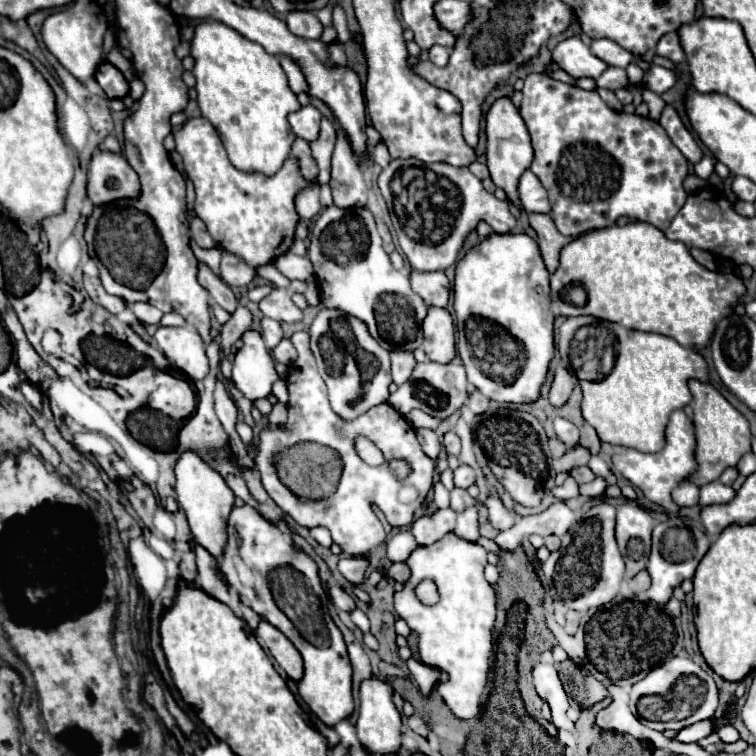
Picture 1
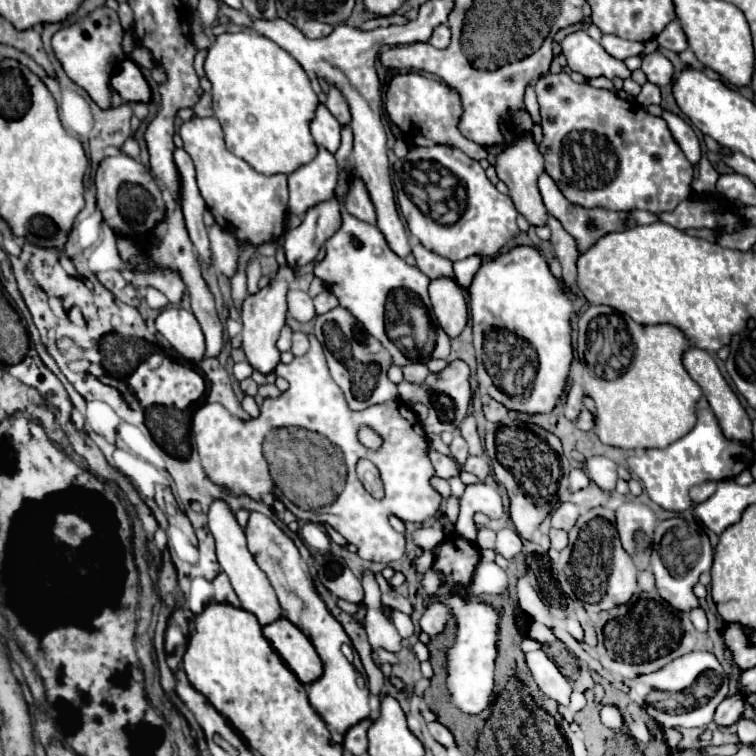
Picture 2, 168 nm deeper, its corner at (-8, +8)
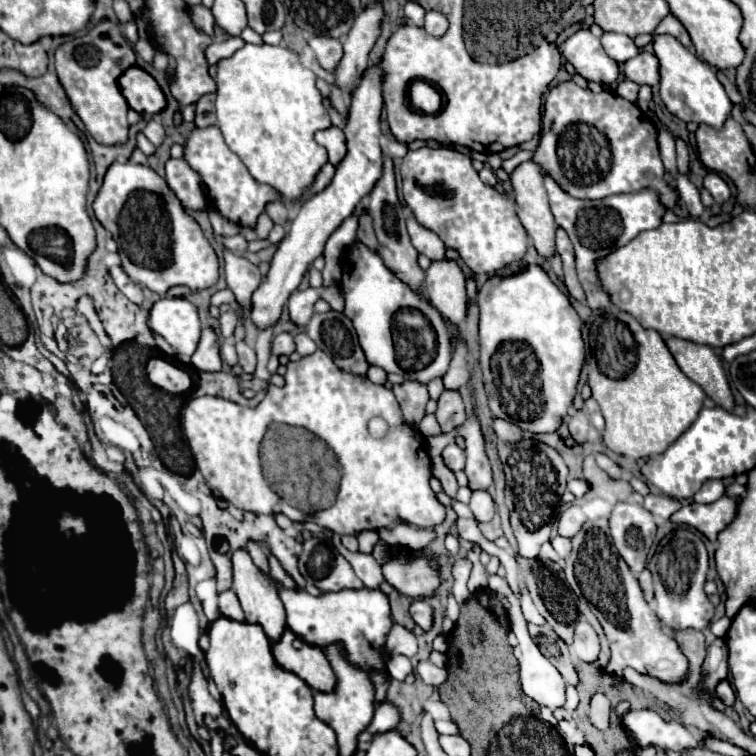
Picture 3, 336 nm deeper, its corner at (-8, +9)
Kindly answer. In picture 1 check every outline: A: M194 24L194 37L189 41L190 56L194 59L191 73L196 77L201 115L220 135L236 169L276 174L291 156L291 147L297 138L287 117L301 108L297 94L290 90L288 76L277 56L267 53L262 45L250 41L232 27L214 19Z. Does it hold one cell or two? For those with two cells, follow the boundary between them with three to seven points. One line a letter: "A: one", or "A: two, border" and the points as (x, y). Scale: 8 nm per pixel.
A: one

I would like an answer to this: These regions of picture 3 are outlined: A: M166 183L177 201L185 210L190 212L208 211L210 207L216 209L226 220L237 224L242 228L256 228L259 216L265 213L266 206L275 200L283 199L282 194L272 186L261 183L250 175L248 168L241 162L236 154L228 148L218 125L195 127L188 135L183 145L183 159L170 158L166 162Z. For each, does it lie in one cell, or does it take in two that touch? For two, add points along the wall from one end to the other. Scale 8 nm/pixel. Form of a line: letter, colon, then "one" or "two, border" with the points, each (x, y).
A: two, border (182, 159), (199, 177), (203, 194), (210, 206)

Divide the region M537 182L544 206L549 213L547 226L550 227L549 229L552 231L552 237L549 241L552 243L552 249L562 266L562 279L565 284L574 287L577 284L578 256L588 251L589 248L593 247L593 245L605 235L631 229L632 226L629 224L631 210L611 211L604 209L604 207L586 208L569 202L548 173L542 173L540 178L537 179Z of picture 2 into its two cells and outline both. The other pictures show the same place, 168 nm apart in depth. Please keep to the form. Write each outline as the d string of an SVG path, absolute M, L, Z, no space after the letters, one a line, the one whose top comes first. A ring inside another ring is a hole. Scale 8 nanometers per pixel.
M542 173L540 178L537 179L537 182L544 206L546 207L549 216L558 219L566 232L571 235L571 237L574 237L579 255L588 251L589 248L593 247L593 245L605 235L627 231L632 228L631 224L629 224L631 210L611 211L604 209L604 207L586 208L576 205L576 203L569 202L548 173Z
M548 216L547 226L552 231L552 237L549 239L552 249L562 266L562 279L565 284L574 287L577 284L577 259L579 256L576 241L555 217Z

